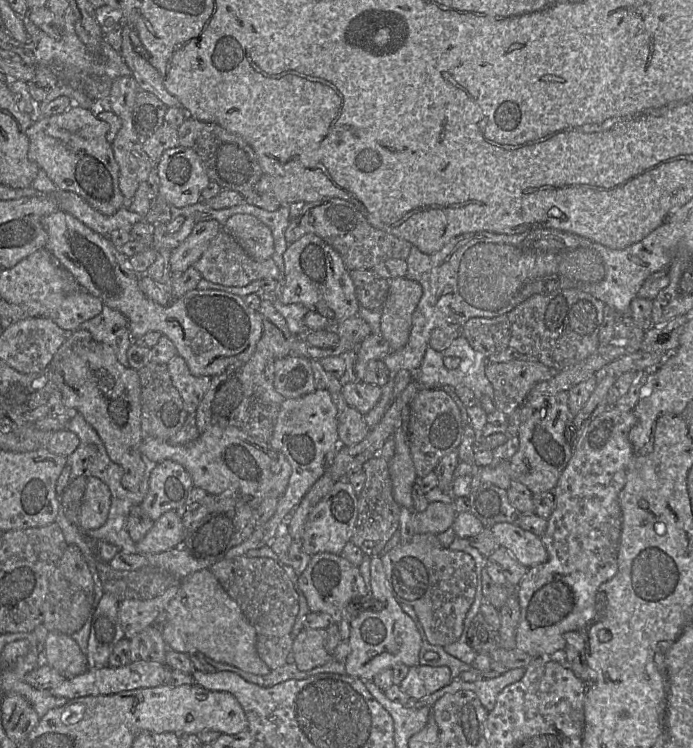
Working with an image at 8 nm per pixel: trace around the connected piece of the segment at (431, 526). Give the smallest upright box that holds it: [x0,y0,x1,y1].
[412,502,456,535]

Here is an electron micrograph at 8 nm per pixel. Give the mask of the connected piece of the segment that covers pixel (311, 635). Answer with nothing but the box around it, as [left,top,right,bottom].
[292,628,333,671]

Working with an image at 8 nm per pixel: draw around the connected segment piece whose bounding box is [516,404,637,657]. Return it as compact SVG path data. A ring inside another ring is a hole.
M608 405L582 430L573 455L553 489L555 505L548 518L545 533L540 537L547 553L546 562L528 568L516 588L520 620L516 632L516 648L534 657L551 657L566 647L564 634L583 631L594 616L595 596L599 586L610 580L618 570L618 548L622 517L619 493L626 483L633 447L628 439L637 418L627 406Z

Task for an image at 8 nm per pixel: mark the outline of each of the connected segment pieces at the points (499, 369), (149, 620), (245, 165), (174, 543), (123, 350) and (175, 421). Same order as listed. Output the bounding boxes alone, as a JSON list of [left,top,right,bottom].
[[485,360,559,416],[118,586,179,639],[178,116,263,197],[135,510,186,555],[79,305,133,367],[138,363,188,441]]

